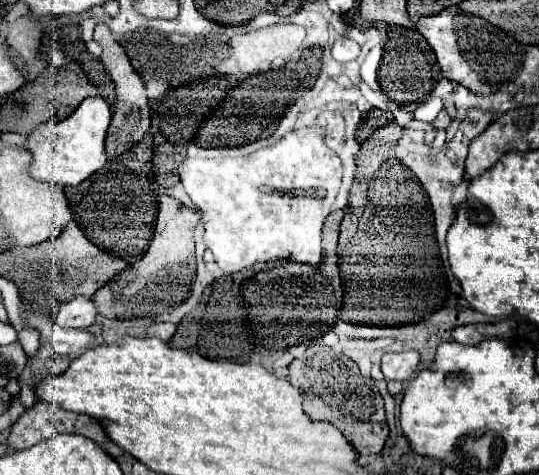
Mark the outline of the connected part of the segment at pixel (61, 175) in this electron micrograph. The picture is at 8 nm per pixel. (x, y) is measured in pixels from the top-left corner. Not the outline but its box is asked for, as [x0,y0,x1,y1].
[26,96,112,186]

